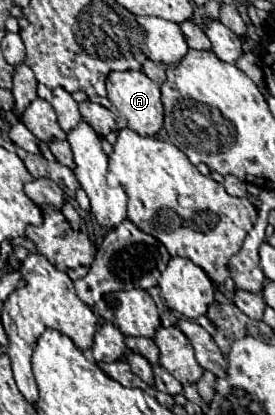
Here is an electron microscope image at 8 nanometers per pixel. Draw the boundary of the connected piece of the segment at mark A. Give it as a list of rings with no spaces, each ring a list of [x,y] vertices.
[[[112,71],[106,79],[106,89],[108,89],[108,97],[102,99],[110,99],[109,110],[116,115],[118,129],[132,129],[142,137],[156,135],[162,129],[164,119],[162,119],[160,85],[148,79],[142,71]]]

